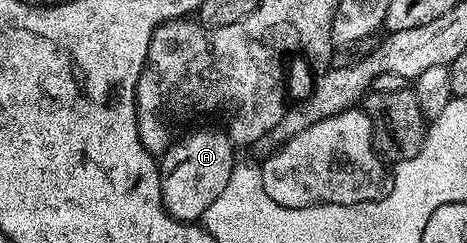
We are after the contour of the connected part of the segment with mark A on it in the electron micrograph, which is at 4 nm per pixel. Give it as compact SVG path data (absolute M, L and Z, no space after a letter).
M219 131L192 132L184 137L181 135L163 152L159 161L160 185L164 208L173 220L199 221L206 214L210 202L222 194L232 173L234 145L229 140L227 131Z

